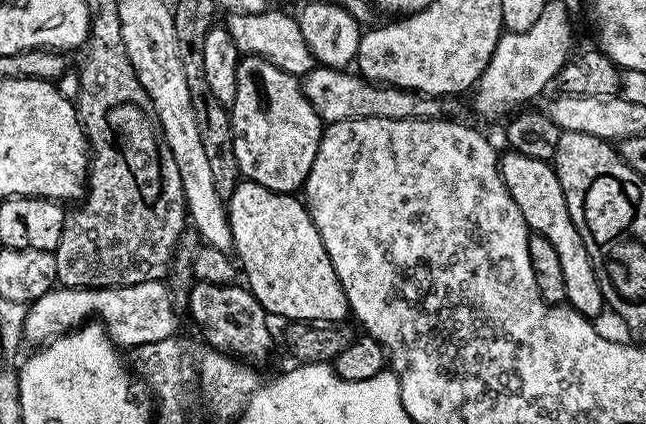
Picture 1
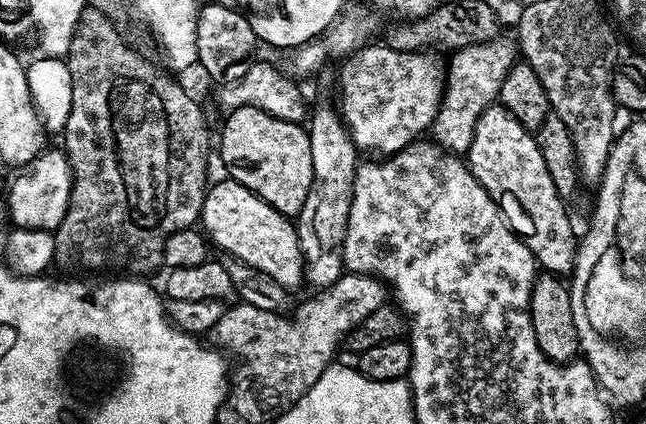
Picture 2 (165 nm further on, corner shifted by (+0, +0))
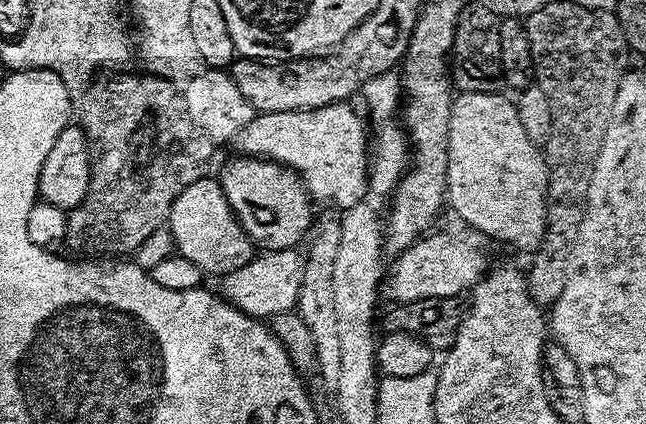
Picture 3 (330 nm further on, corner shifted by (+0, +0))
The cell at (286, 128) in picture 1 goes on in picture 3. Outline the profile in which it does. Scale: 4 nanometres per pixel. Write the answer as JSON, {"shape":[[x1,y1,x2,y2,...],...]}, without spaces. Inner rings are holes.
{"shape":[[243,154,233,157,233,160,218,173,218,179,224,197,230,202,232,213,244,227,244,233,260,250,274,252,284,248,296,248,309,235,314,224,314,204,303,180,291,168,277,164,274,160]]}

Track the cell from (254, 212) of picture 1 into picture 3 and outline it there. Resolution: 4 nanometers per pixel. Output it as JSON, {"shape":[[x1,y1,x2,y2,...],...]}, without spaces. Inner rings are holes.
{"shape":[[205,174,198,182,190,182,190,186,186,186,186,190,174,198,166,227,172,233,179,255,190,258,201,273,213,272,216,278,221,278,230,271,246,266,254,257,254,245,232,213,219,179,212,177,211,180,210,177]]}

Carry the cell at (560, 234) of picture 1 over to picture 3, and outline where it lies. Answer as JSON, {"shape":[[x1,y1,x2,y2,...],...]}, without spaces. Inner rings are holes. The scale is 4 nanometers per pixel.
{"shape":[[499,91,494,92,460,92,452,101,450,122,448,123,448,182,446,185,446,200,452,208,473,228,484,236,493,236,504,244,513,244,522,251,531,253,542,242,544,237,544,215,548,209,548,167,544,165,544,158,537,141,531,140,522,130,522,122,518,119,518,110,511,99,500,96]]}

